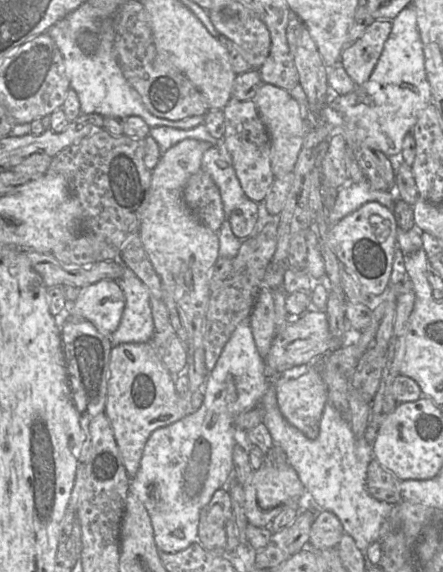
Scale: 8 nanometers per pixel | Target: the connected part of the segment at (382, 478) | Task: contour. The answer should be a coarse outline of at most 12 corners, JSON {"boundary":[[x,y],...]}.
{"boundary":[[373,458],[366,489],[379,501],[401,501],[400,482]]}

